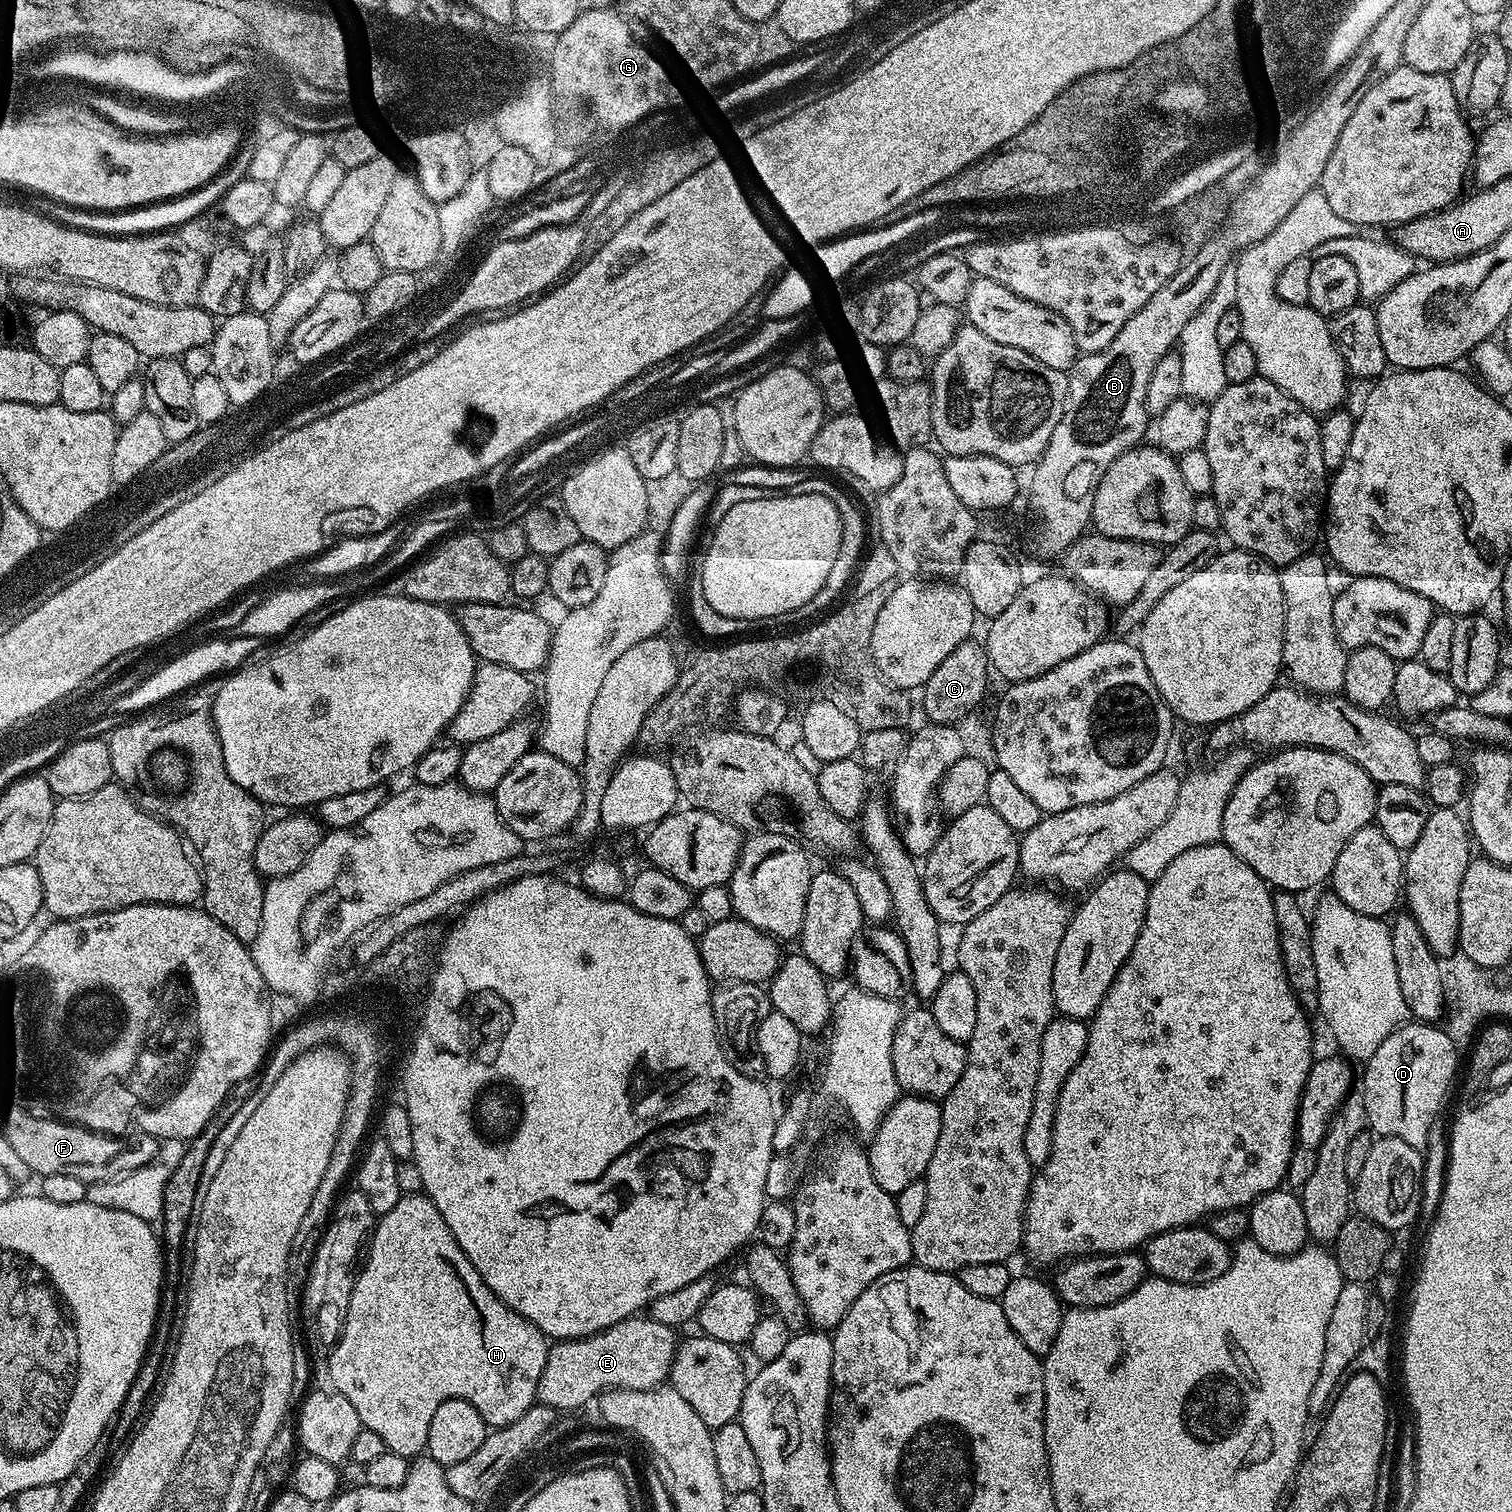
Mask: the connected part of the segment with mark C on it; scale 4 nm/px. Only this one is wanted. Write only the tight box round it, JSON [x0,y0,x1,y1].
[924,638,990,725]

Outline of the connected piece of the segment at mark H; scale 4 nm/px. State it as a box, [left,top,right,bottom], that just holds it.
[327,1194,549,1458]

